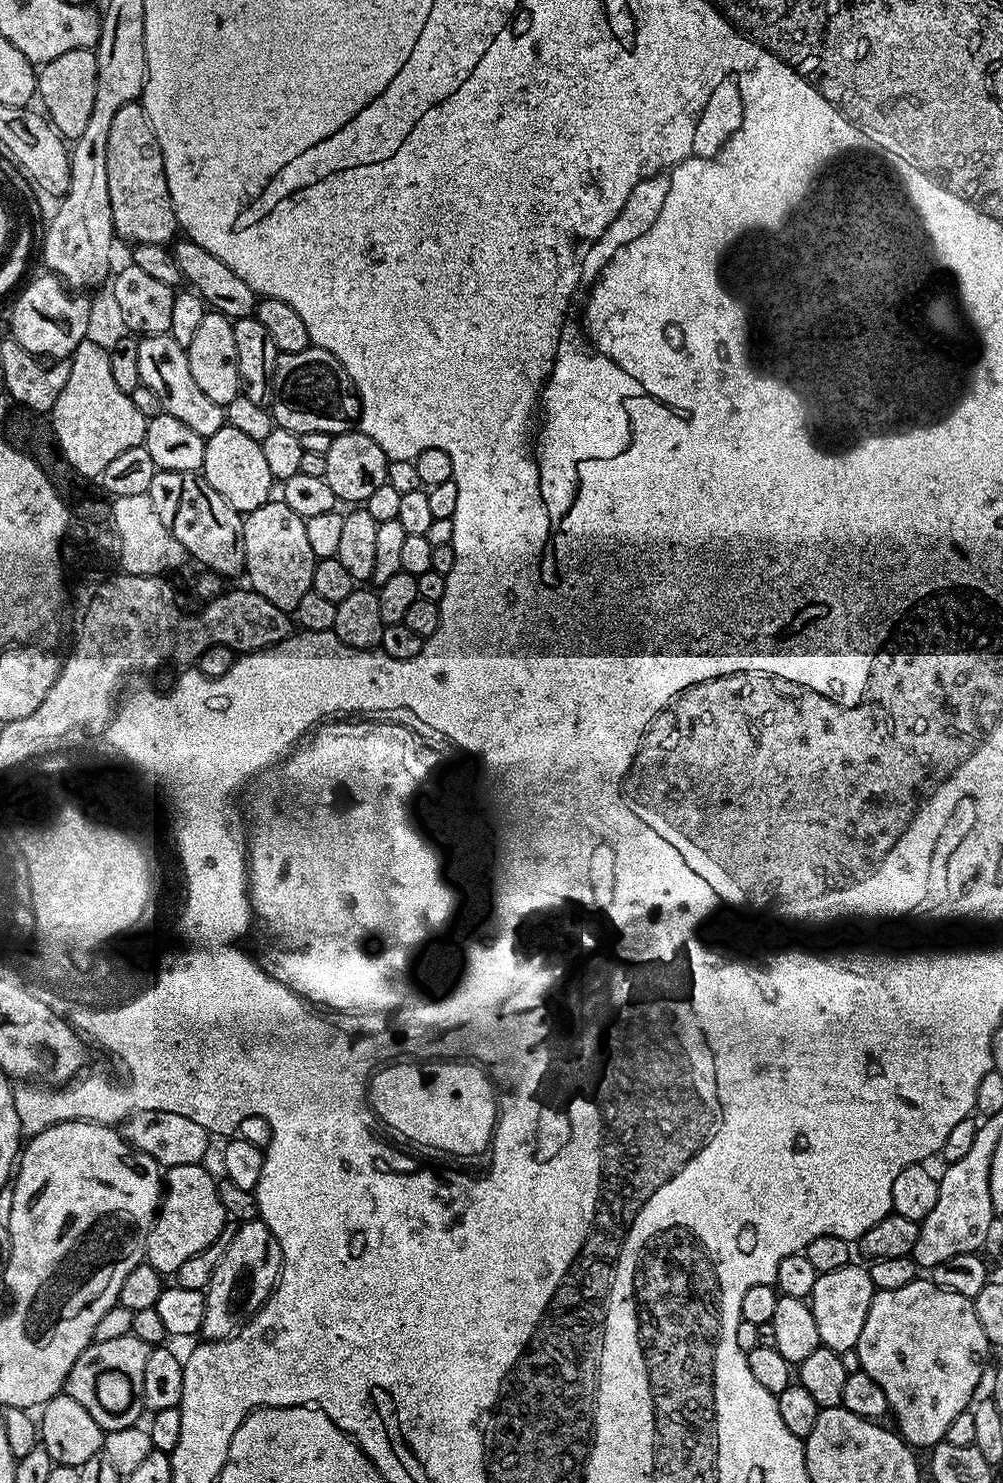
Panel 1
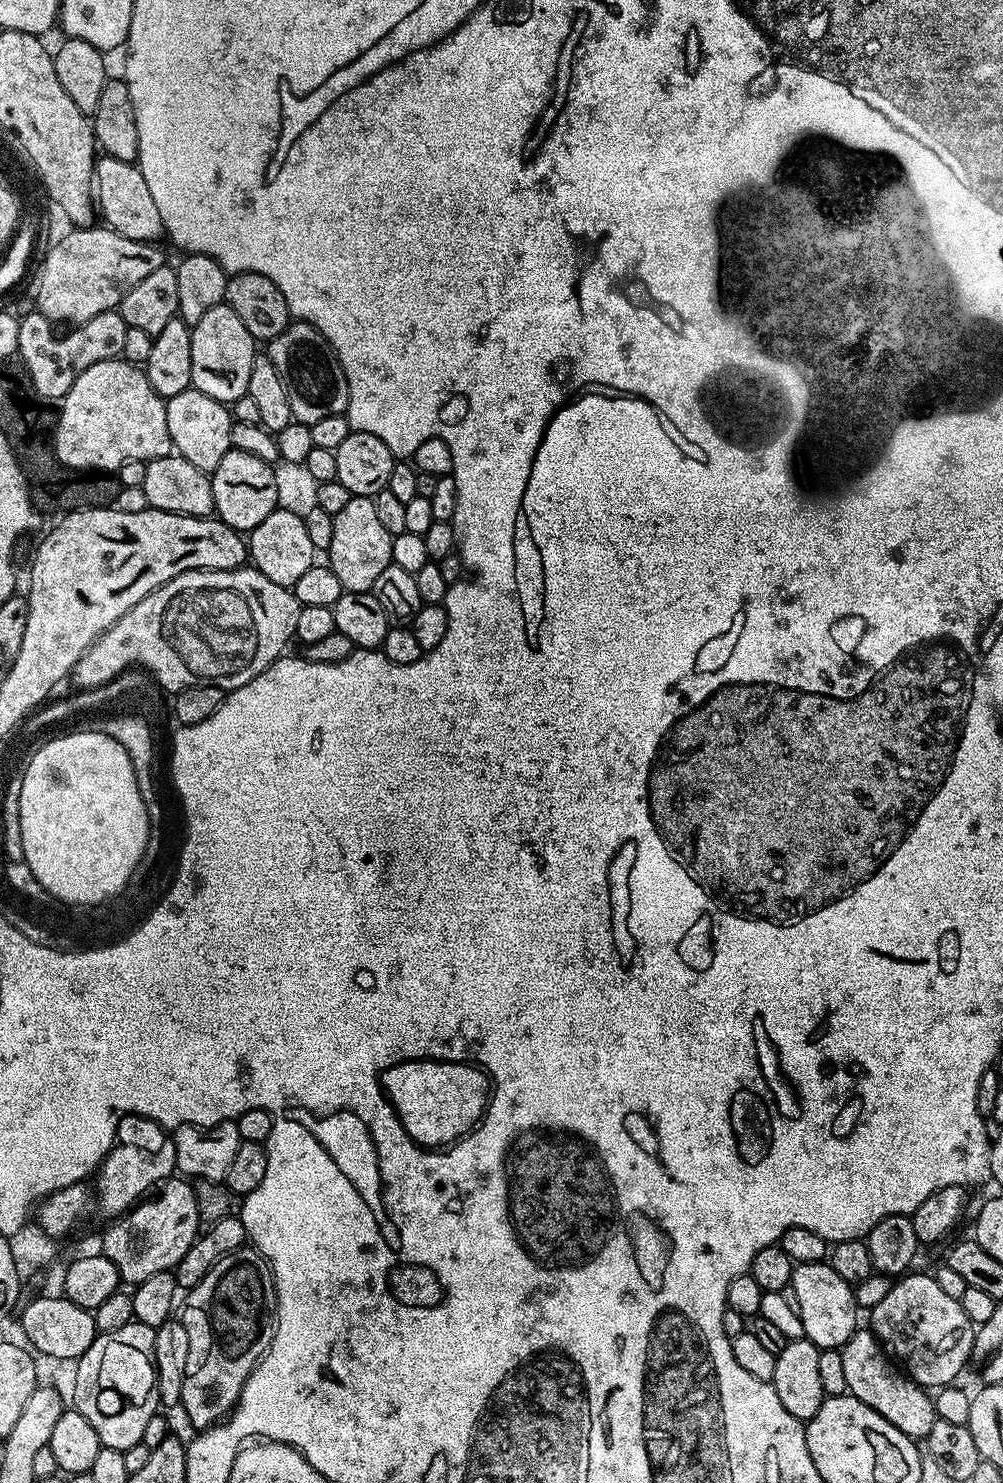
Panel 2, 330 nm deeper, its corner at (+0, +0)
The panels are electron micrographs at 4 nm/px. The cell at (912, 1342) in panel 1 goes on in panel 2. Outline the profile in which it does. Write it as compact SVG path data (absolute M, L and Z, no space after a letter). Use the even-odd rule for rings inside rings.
M932 1274L912 1275L899 1277L890 1294L870 1309L870 1331L917 1384L928 1390L939 1390L951 1385L955 1381L952 1379L970 1364L976 1328L970 1318L966 1318L960 1302L950 1298Z

